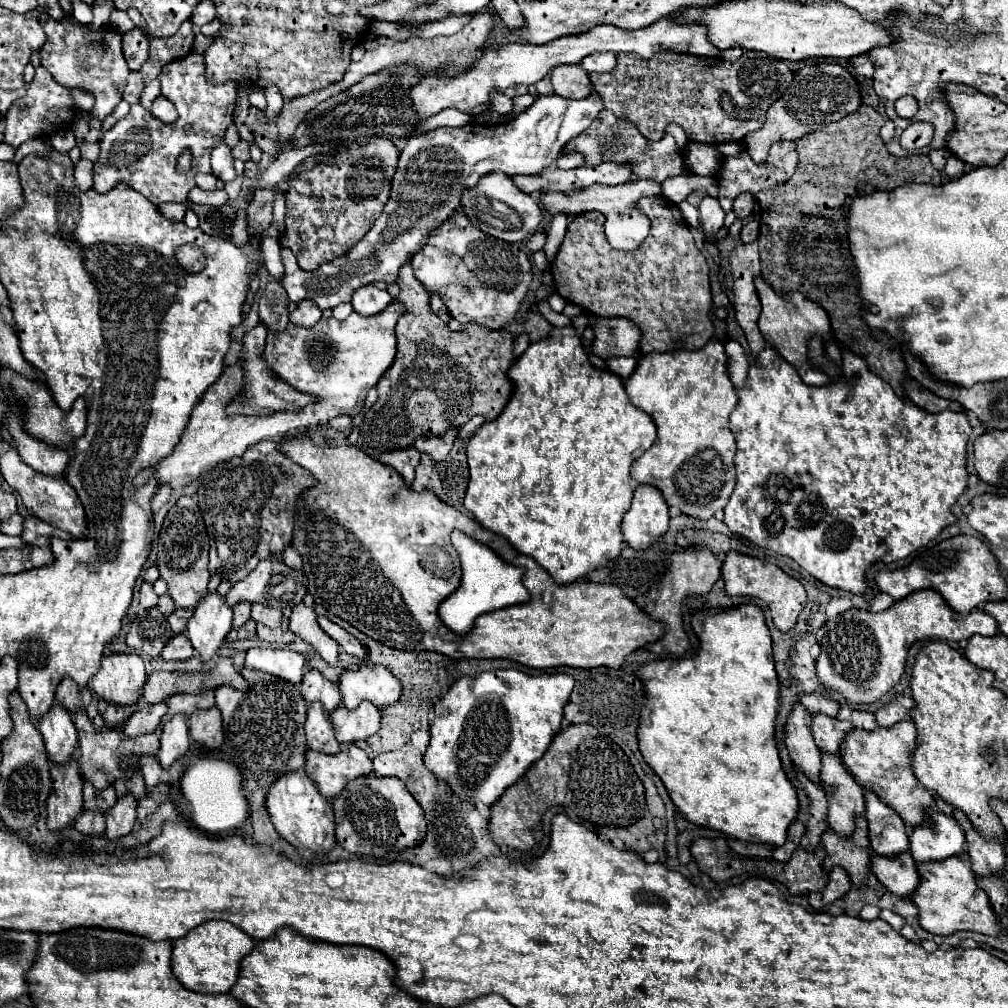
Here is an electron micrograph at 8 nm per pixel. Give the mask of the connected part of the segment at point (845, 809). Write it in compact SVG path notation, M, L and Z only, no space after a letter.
M821 753L821 773L819 779L823 781L825 789L825 797L829 801L829 827L839 833L839 835L851 835L855 823L855 805L857 801L863 801L863 789L859 787L859 783L853 779L853 775L845 769L845 765L841 763L841 759L833 753Z

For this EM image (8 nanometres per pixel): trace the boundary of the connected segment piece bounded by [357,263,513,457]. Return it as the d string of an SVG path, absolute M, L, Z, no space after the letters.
M405 263L399 269L397 285L401 287L397 301L407 307L407 313L397 323L397 357L391 369L377 383L379 399L365 415L357 441L357 447L371 457L379 457L383 451L409 447L421 435L443 433L443 429L461 427L475 415L483 415L487 421L493 421L503 411L513 391L511 381L507 379L507 369L511 367L513 359L513 335L509 331L491 331L483 325L471 323L465 325L463 333L453 333L431 311L429 293L413 275L411 263Z

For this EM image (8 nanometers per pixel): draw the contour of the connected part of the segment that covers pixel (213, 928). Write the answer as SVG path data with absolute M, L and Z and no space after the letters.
M207 921L191 929L185 937L171 941L171 971L179 983L195 993L229 993L239 977L239 961L253 949L253 939L239 927L225 921Z

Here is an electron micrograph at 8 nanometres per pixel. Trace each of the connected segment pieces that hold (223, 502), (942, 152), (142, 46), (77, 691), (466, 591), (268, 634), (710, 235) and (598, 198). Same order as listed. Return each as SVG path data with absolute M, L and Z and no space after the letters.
M275 441L251 445L245 455L223 461L207 471L197 489L199 509L211 543L209 571L221 571L231 583L247 577L261 559L271 557L271 549L281 557L275 549L285 549L291 543L295 501L305 487L315 483L303 467L281 455L277 445Z
M933 149L929 153L929 159L931 159L931 165L937 169L937 171L943 171L947 159L951 157L951 151L949 149Z
M141 29L123 35L123 57L131 71L139 71L149 57L149 37Z
M63 677L61 685L57 687L57 693L55 693L55 701L63 707L67 707L69 711L75 711L77 707L85 707L95 729L103 729L105 727L105 721L103 717L99 715L99 697L97 693L93 693L89 687L79 687L73 679L69 677Z
M459 531L451 533L451 543L459 553L461 569L463 569L461 587L453 595L449 595L439 607L439 615L451 631L463 635L473 627L477 615L529 601L529 593L521 583L519 567L513 567L513 565L501 561L501 557L495 551L491 551L487 545L483 545Z
M257 625L257 635L265 641L265 643L271 643L271 645L277 645L277 647L287 647L293 639L295 639L295 635L291 633L291 631L283 631L281 627L275 627L275 629L271 629L271 627L265 627L265 625Z
M703 197L699 205L699 223L705 235L705 241L709 243L715 241L717 231L723 227L723 219L725 219L725 211L721 209L719 201L715 197Z
M633 181L633 183L615 185L615 187L591 185L583 191L573 191L571 195L555 193L555 191L541 191L541 205L551 215L557 215L557 213L581 215L587 211L605 213L607 215L607 235L615 237L615 239L607 239L607 241L619 251L631 251L643 243L643 239L650 231L650 221L645 215L639 213L639 209L635 209L639 197L647 197L647 195L661 195L661 185L655 181Z

